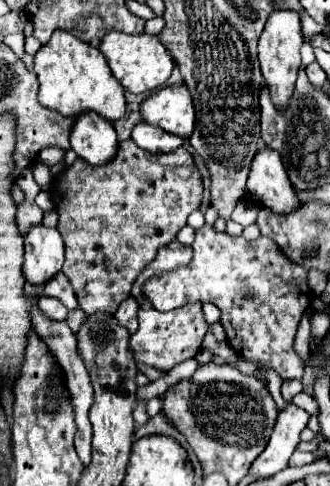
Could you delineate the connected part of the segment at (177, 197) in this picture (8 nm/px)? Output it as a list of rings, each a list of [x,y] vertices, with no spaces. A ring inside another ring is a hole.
[[[127,139],[119,143],[115,159],[107,165],[93,167],[77,157],[71,167],[53,177],[49,193],[59,215],[57,231],[65,241],[65,263],[61,271],[71,281],[79,307],[87,315],[93,315],[99,311],[115,313],[119,303],[129,297],[133,279],[153,261],[159,247],[175,239],[177,231],[185,225],[187,215],[199,209],[203,185],[193,157],[183,147],[167,155],[149,155],[149,151],[141,151],[131,139]]]

